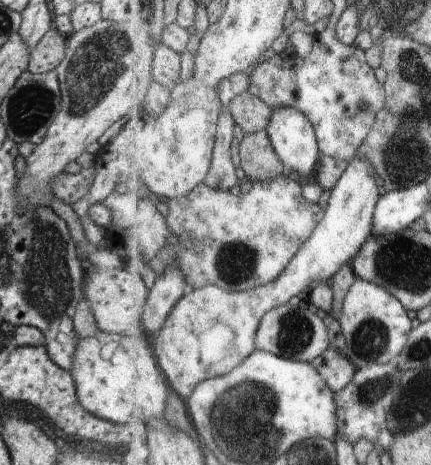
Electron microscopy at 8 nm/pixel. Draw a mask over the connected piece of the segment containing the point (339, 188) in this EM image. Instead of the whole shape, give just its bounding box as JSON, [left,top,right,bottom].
[153,156,383,400]

